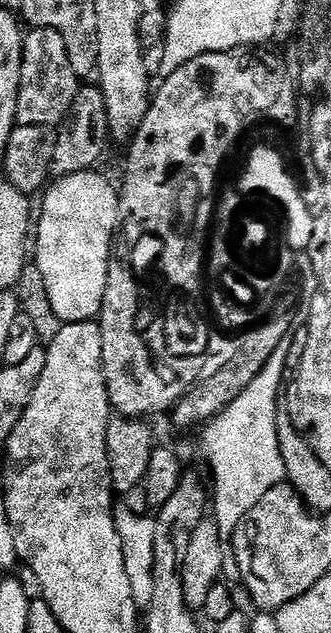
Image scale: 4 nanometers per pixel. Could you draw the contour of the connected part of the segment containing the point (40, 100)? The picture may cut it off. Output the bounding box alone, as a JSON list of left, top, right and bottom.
[16,28,82,126]

